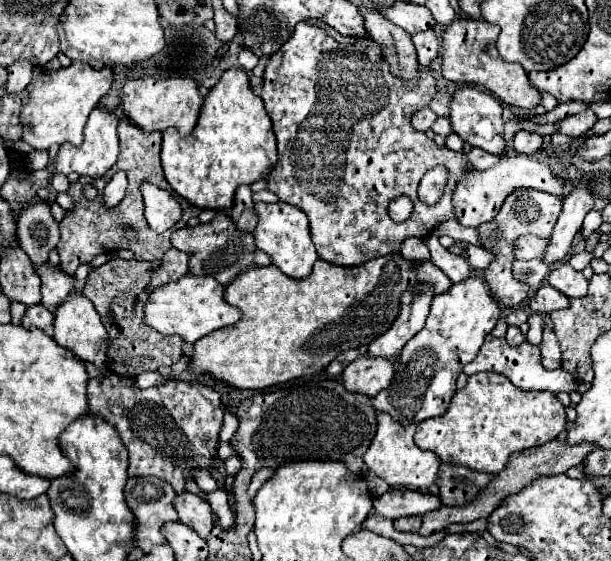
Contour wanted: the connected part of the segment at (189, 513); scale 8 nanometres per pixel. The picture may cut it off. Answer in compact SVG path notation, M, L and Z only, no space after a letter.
M191 492L177 494L175 510L177 510L179 522L191 526L201 538L207 538L207 534L213 528L213 512L211 512L211 506L201 496Z

